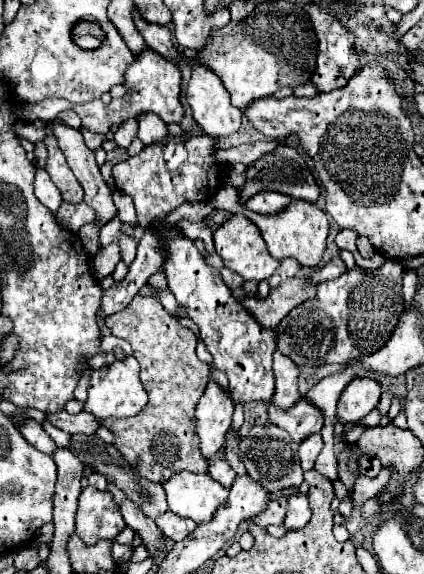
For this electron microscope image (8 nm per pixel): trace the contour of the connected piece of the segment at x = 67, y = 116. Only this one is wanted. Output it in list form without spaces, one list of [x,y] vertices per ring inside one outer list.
[[[68,109],[68,111],[62,111],[60,115],[58,115],[58,119],[62,121],[62,123],[66,123],[68,127],[72,127],[72,129],[80,129],[82,127],[82,123],[80,123],[80,117],[72,111],[72,109]]]

